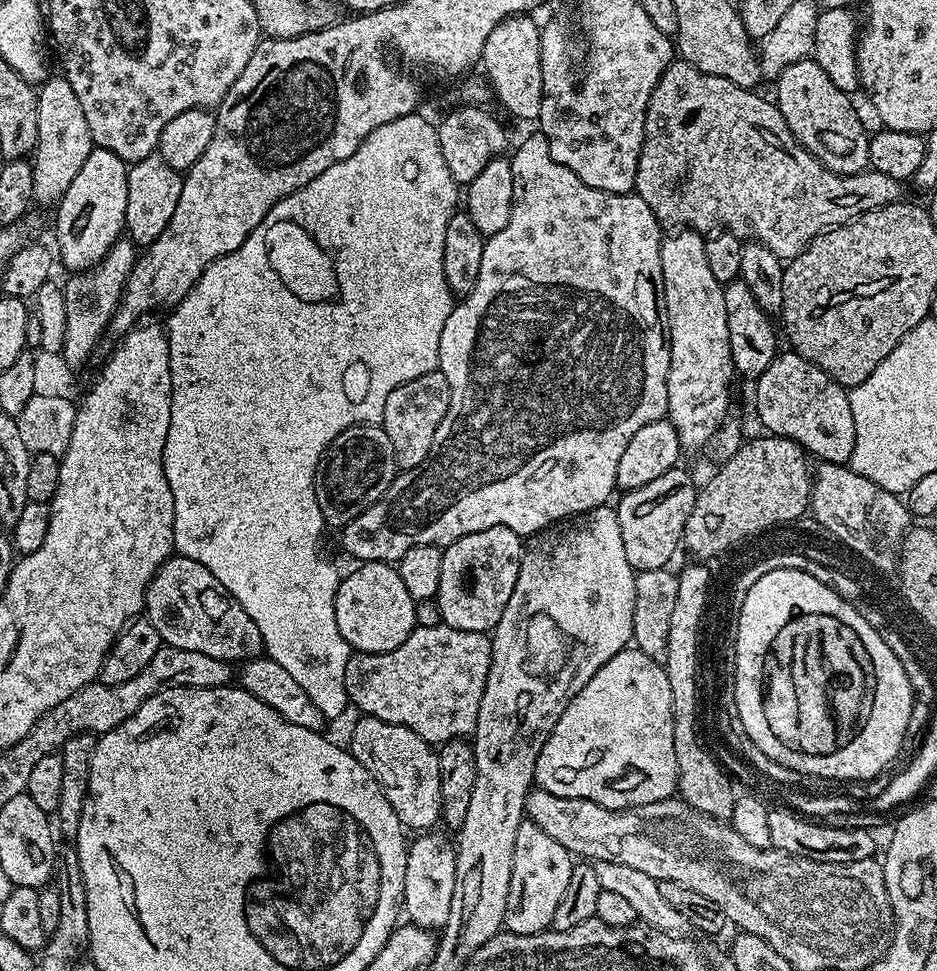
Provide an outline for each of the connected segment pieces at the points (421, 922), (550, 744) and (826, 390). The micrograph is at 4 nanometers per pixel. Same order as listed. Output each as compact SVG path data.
M428 830L417 836L420 837L408 844L402 912L420 928L440 930L446 918L450 918L450 898L454 898L456 844L448 841L440 830Z
M635 646L623 648L618 654L614 654L614 658L610 658L610 662L606 662L606 666L598 670L598 674L594 674L594 678L590 678L590 682L586 682L586 686L582 686L582 690L578 690L576 697L566 706L562 718L558 718L550 738L546 738L546 746L542 746L542 754L538 754L535 783L550 794L558 794L562 798L586 798L590 802L598 802L598 806L627 810L650 802L673 799L678 792L677 782L678 758L674 754L674 714L670 702L670 678L663 663L650 659Z
M791 350L781 351L766 366L760 376L755 377L756 384L756 416L765 433L773 436L785 436L803 446L804 451L811 454L817 461L826 464L847 465L854 454L856 435L854 434L854 414L850 414L848 392L830 374L826 374L814 362L802 358Z

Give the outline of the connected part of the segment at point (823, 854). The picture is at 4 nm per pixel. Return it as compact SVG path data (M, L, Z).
M788 806L769 807L770 838L772 847L798 858L810 858L814 862L862 862L877 855L876 840L864 828L831 828L831 823L817 822L815 819L801 815Z

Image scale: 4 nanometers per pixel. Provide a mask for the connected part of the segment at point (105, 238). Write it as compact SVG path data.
M93 147L92 153L86 158L82 170L70 182L70 190L62 194L62 198L55 205L56 211L56 244L58 256L64 259L64 264L73 273L82 272L85 268L93 268L114 246L116 241L121 239L125 231L124 219L126 218L126 182L128 181L129 165L118 154L114 154L105 148Z

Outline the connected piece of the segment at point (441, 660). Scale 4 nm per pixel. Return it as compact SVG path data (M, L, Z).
M446 623L416 627L404 643L388 653L353 651L346 662L346 694L351 707L382 722L401 724L418 734L427 744L439 746L448 740L468 738L475 733L478 706L492 662L492 637L482 632L451 628Z

